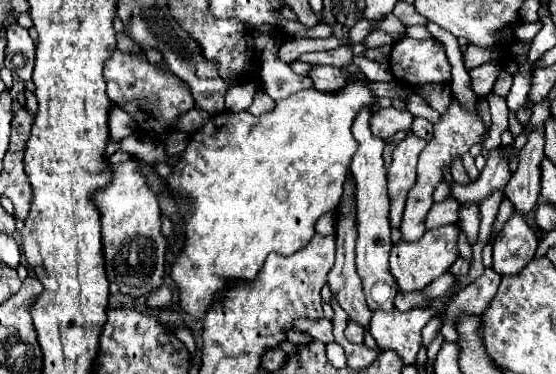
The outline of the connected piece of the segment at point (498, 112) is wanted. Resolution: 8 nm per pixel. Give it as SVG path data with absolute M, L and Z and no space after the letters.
M495 92L487 94L487 104L489 104L489 112L491 112L491 128L481 146L485 150L491 150L491 148L501 146L501 134L509 128L509 108L507 108L505 98Z

